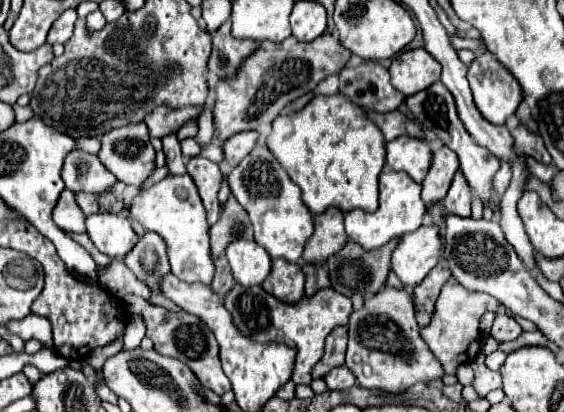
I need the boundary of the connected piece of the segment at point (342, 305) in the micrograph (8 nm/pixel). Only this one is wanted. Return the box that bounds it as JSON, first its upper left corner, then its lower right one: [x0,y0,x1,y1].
[224,284,352,384]

